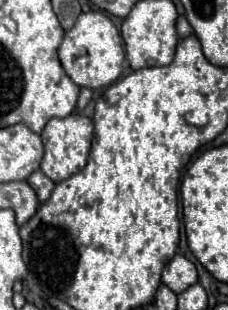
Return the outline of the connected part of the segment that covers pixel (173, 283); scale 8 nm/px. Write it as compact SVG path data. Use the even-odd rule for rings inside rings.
M176 254L162 270L162 282L174 292L180 294L184 292L188 286L198 282L198 274L196 274L196 266L186 260L182 254Z

